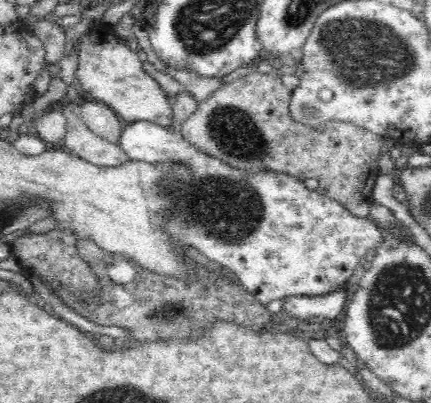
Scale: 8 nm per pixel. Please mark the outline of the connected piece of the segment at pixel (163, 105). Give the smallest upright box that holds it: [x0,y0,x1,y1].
[73,24,173,127]

